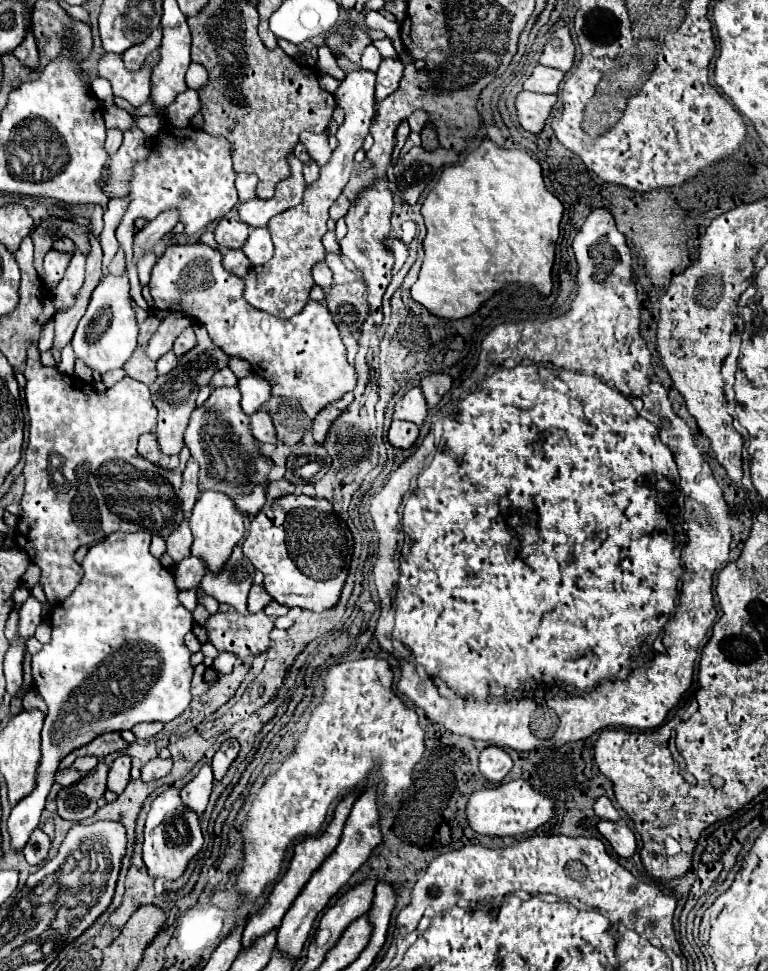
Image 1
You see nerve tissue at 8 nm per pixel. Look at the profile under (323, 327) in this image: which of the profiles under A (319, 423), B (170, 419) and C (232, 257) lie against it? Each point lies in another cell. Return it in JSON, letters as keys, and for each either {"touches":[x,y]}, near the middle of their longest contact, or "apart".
{"A":{"touches":[331,402]},"B":{"touches":[211,338]},"C":{"touches":[225,268]}}

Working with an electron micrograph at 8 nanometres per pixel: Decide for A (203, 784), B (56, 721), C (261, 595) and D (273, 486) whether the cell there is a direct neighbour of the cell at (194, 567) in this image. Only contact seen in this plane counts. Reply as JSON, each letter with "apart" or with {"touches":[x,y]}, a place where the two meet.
{"A":"apart","B":{"touches":[174,580]},"C":"apart","D":"apart"}

